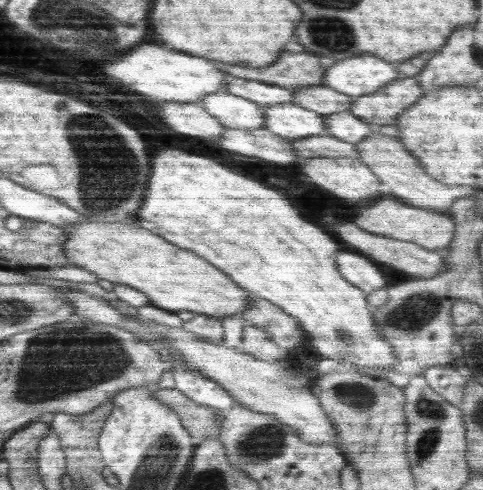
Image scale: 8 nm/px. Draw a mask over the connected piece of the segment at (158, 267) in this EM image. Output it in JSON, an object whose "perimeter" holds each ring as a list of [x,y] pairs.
{"perimeter":[[[126,221],[124,222],[84,222],[82,225],[74,225],[74,227],[64,228],[65,231],[68,231],[68,243],[65,246],[67,249],[68,259],[71,259],[72,266],[82,268],[90,273],[96,274],[99,279],[106,279],[106,281],[111,281],[112,283],[122,283],[127,285],[130,289],[141,293],[149,298],[150,304],[154,305],[157,308],[166,310],[167,312],[180,313],[182,311],[188,311],[193,313],[198,313],[202,315],[209,315],[210,317],[215,317],[216,319],[222,319],[224,317],[232,316],[240,312],[248,311],[252,309],[252,298],[250,298],[250,293],[244,290],[240,285],[236,284],[235,281],[232,281],[231,278],[223,273],[220,269],[217,269],[214,265],[208,263],[207,260],[198,257],[196,253],[188,251],[186,249],[180,249],[176,245],[173,245],[171,242],[168,242],[165,238],[162,238],[160,235],[153,233],[150,229],[143,224],[142,227],[135,225],[128,225]]]}

